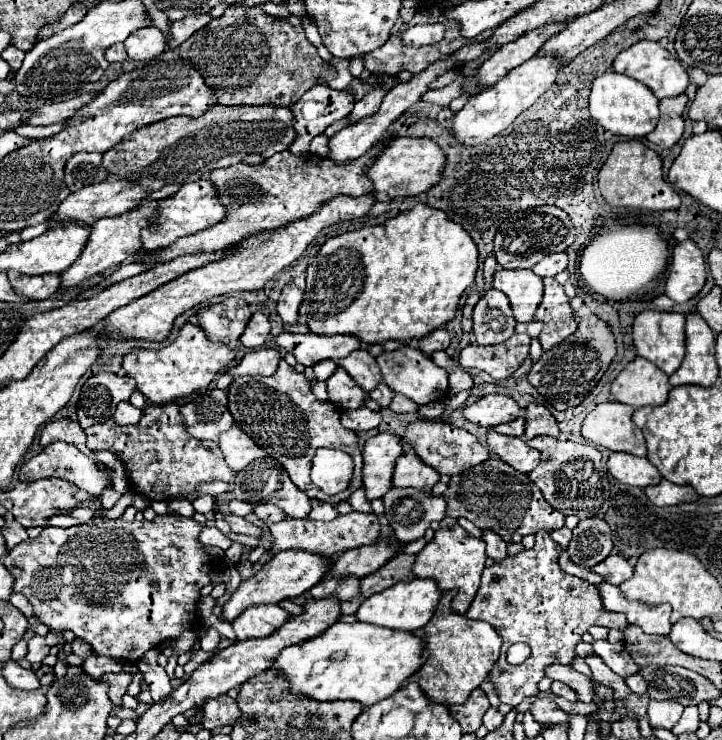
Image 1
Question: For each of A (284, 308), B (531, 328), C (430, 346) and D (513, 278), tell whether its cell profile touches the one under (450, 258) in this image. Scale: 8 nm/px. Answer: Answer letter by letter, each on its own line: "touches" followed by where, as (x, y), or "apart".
A: touches (300, 307)
B: apart
C: touches (430, 331)
D: apart

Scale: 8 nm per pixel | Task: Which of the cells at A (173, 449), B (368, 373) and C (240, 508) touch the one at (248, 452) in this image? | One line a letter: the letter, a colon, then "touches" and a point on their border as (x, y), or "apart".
A: touches (224, 458)
B: apart
C: apart

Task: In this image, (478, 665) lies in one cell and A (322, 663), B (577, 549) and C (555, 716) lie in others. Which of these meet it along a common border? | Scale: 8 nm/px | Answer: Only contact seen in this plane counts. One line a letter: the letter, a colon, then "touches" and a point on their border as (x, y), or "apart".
A: touches (426, 650)
B: apart
C: apart

